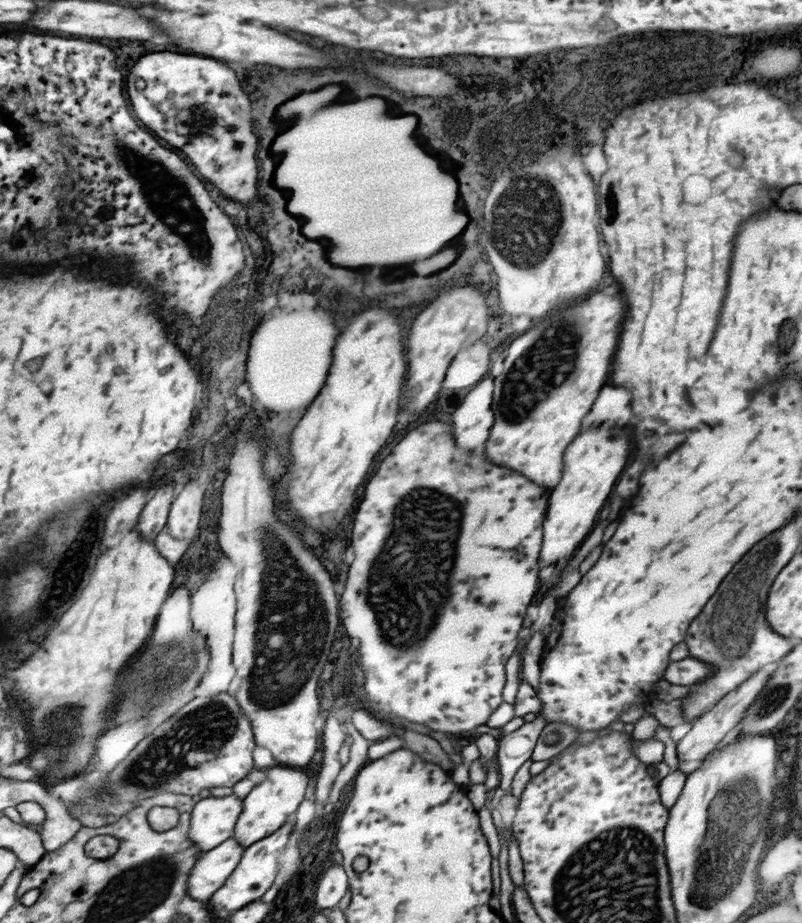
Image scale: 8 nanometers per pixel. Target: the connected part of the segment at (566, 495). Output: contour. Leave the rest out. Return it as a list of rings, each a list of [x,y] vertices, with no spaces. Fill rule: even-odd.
[[[599,428],[583,430],[581,438],[577,438],[577,442],[573,442],[573,446],[569,446],[569,450],[564,450],[565,464],[561,486],[557,486],[557,490],[551,490],[553,498],[549,498],[549,522],[545,522],[545,546],[541,546],[541,568],[567,558],[569,552],[573,552],[577,548],[577,544],[585,538],[585,534],[591,530],[597,512],[601,510],[603,502],[607,500],[623,464],[625,464],[627,452],[629,452],[629,442],[627,442],[627,434],[623,430],[599,430]]]

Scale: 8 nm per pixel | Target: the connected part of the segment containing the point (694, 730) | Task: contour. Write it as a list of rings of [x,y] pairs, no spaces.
[[[766,667],[757,670],[747,681],[743,682],[737,689],[732,690],[731,693],[725,694],[724,698],[721,698],[711,708],[705,711],[704,715],[699,719],[694,720],[689,731],[676,742],[676,752],[674,756],[677,759],[677,768],[685,775],[693,772],[696,768],[699,768],[701,760],[715,748],[716,744],[720,742],[721,738],[725,736],[737,723],[740,722],[745,709],[753,703],[753,699],[757,696],[757,693],[763,689],[767,679],[771,676],[771,671],[774,667]]]

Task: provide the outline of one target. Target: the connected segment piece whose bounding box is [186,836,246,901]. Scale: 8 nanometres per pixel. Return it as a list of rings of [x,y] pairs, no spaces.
[[[233,836],[217,848],[202,853],[189,875],[186,885],[189,896],[195,901],[209,901],[241,864],[245,849]]]

